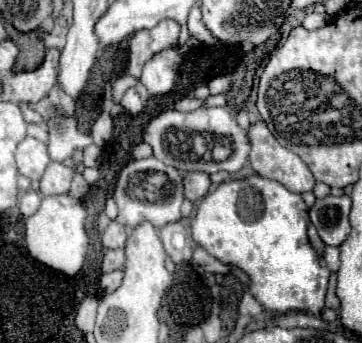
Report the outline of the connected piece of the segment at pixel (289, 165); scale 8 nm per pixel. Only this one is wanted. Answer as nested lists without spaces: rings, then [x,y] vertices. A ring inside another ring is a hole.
[[[256,121],[248,129],[250,137],[250,165],[252,169],[268,179],[280,181],[286,189],[294,193],[306,193],[314,189],[314,177],[310,169],[292,153],[284,149],[276,137],[270,133],[264,121]]]

